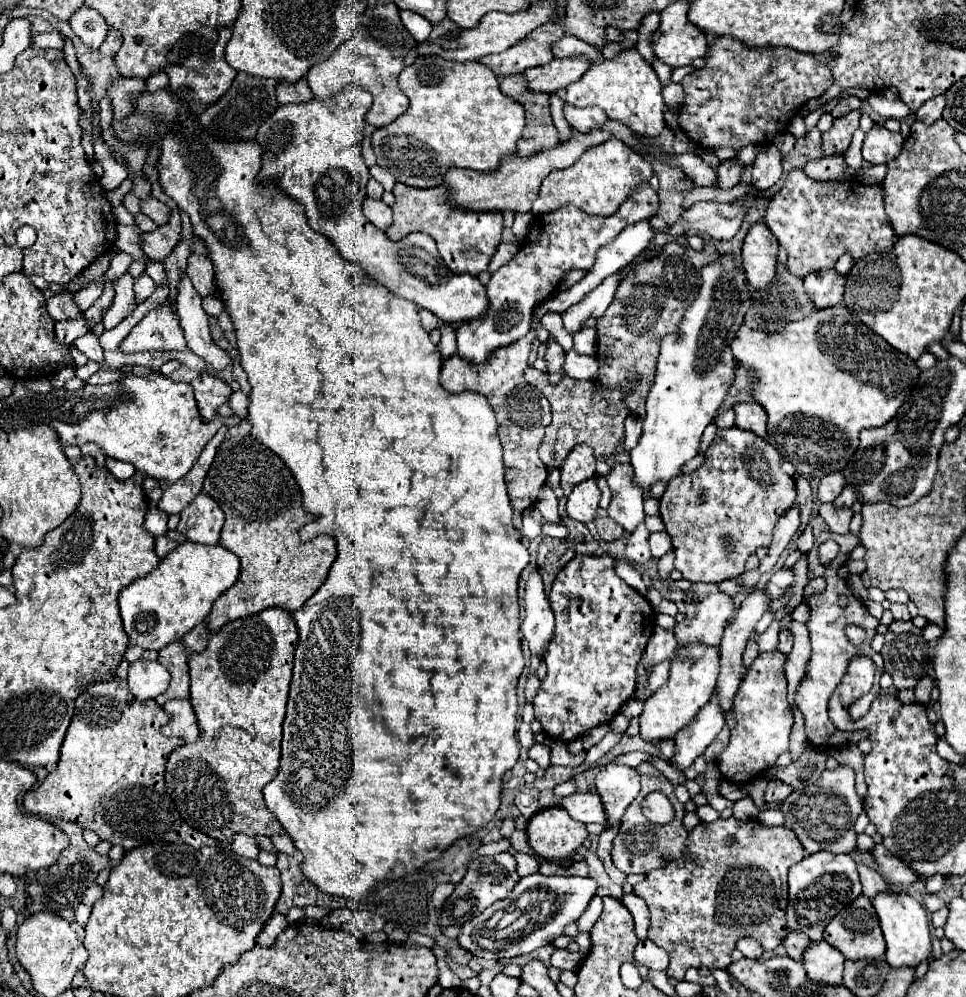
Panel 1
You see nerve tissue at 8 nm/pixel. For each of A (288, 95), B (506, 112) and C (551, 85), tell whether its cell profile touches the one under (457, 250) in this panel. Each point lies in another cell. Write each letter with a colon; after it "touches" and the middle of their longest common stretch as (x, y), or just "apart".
A: apart
B: touches (418, 187)
C: apart

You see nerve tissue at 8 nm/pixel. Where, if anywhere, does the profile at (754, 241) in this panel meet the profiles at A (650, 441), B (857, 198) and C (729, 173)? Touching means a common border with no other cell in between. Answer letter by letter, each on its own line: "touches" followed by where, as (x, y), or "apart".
A: touches (745, 280)
B: touches (771, 232)
C: apart

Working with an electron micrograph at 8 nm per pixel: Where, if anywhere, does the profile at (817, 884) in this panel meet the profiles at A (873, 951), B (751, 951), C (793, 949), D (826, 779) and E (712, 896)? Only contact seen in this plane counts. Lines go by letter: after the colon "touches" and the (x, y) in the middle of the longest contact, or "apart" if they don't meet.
A: touches (837, 914)
B: apart
C: touches (802, 933)
D: touches (828, 852)
E: touches (788, 891)

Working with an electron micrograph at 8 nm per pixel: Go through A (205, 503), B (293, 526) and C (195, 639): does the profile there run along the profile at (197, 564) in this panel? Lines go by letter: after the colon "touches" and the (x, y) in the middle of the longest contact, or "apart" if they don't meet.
A: touches (201, 543)
B: touches (230, 586)
C: touches (191, 629)

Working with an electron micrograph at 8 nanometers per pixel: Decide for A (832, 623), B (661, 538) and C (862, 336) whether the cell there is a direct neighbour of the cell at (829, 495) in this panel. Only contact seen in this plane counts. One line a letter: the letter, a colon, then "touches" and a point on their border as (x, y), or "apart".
A: apart
B: apart
C: touches (831, 472)

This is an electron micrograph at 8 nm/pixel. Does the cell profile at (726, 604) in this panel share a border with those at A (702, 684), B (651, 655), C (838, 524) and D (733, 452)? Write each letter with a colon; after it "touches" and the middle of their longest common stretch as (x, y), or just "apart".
A: touches (700, 643)
B: touches (675, 638)
C: apart
D: touches (705, 581)

